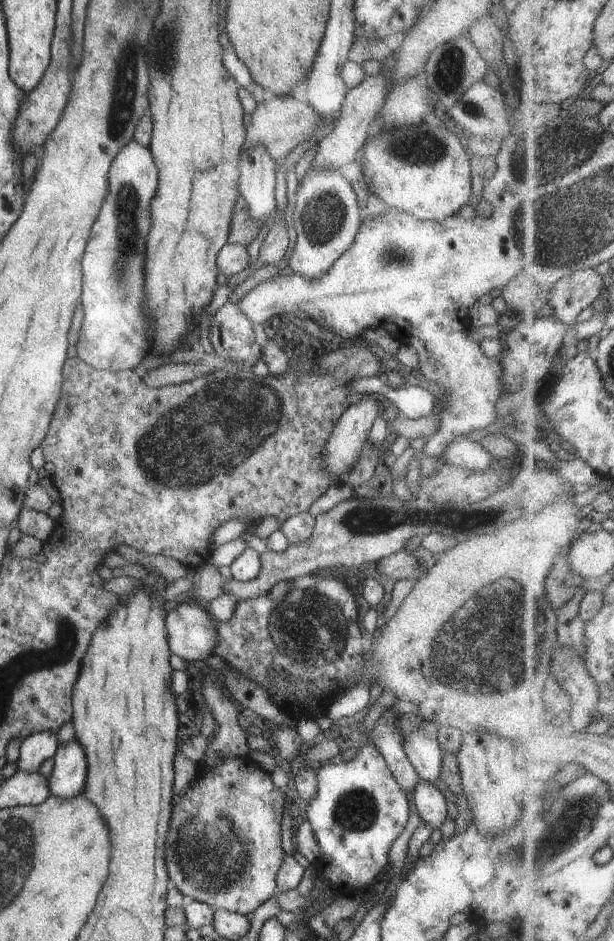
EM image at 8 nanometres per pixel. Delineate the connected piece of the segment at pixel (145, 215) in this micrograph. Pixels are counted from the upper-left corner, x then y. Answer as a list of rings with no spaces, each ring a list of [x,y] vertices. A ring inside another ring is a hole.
[[[131,139],[111,161],[108,189],[87,238],[81,260],[83,316],[77,331],[76,357],[94,369],[134,369],[149,352],[147,322],[141,312],[145,236],[149,232],[149,200],[157,186],[150,151]]]

